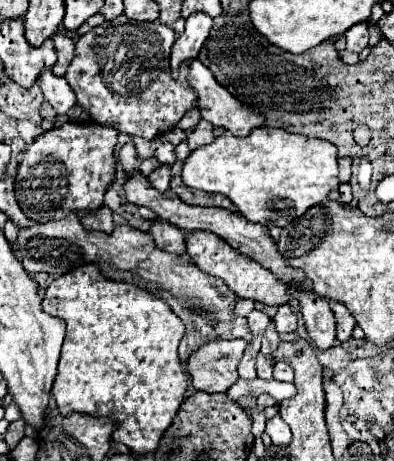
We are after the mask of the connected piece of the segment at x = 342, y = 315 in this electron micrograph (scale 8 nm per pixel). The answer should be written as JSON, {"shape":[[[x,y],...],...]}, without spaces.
{"shape":[[[334,302],[332,304],[332,310],[334,310],[334,314],[336,314],[336,324],[338,324],[338,340],[340,342],[346,342],[350,336],[352,336],[352,330],[354,330],[354,326],[356,326],[356,322],[354,322],[354,316],[348,312],[348,308],[344,308],[344,304],[340,304],[340,302]]]}

